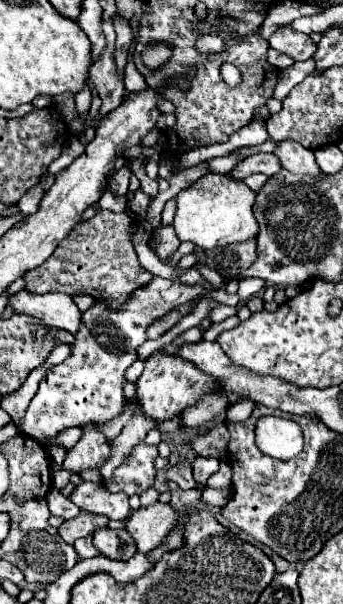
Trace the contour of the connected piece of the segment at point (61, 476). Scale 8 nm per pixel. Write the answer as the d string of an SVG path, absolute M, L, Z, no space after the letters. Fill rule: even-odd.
M53 466L51 471L53 485L58 490L62 489L67 483L69 483L70 473L64 469L63 466Z

